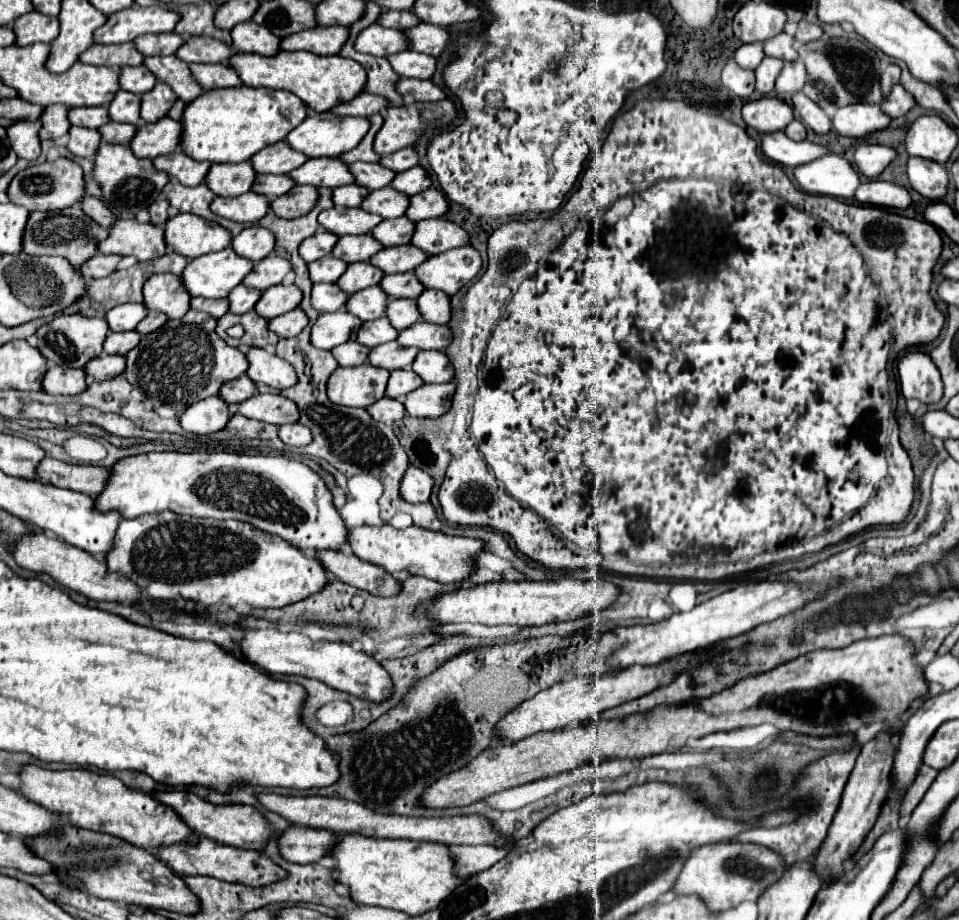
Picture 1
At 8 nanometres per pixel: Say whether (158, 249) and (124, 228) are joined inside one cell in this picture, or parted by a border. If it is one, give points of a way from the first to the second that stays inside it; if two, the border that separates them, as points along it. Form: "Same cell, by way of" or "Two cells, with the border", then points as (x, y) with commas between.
Same cell, by way of (147, 228)

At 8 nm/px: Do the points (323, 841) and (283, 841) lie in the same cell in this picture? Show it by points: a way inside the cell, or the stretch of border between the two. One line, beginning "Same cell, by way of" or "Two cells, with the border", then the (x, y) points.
Same cell, by way of (303, 840)

